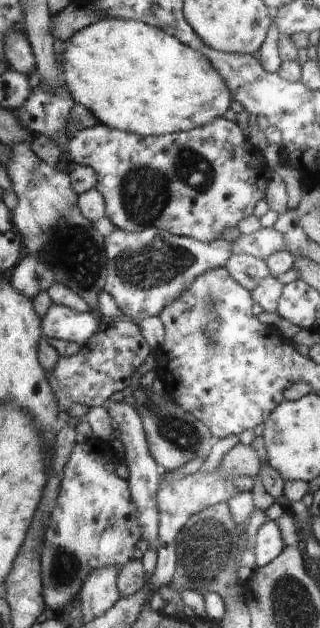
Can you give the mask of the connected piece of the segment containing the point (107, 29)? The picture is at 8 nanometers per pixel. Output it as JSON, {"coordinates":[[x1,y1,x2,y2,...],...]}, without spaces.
{"coordinates":[[104,18,80,29,64,42,60,68,76,104,92,111,97,121,108,127,144,137,158,137,206,125,216,117,222,117,233,100,224,79,202,53,190,49,163,29,134,19]]}

